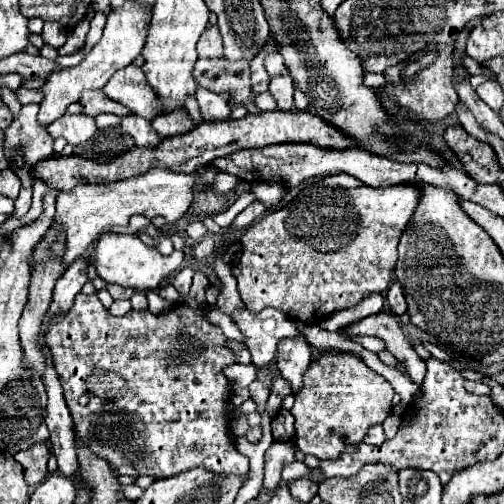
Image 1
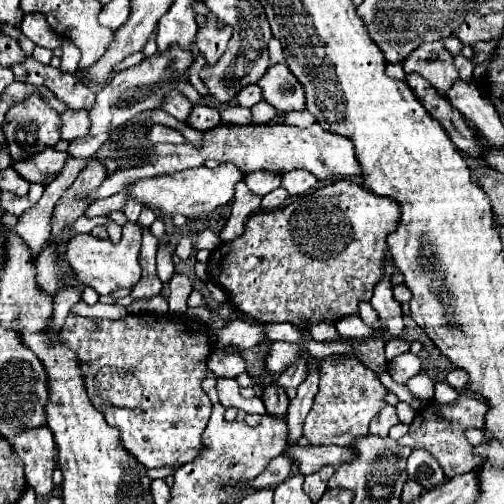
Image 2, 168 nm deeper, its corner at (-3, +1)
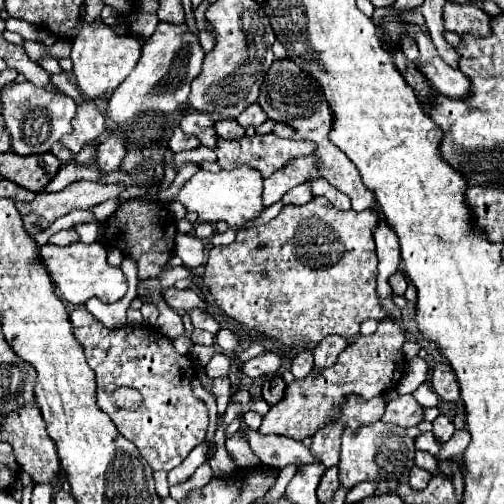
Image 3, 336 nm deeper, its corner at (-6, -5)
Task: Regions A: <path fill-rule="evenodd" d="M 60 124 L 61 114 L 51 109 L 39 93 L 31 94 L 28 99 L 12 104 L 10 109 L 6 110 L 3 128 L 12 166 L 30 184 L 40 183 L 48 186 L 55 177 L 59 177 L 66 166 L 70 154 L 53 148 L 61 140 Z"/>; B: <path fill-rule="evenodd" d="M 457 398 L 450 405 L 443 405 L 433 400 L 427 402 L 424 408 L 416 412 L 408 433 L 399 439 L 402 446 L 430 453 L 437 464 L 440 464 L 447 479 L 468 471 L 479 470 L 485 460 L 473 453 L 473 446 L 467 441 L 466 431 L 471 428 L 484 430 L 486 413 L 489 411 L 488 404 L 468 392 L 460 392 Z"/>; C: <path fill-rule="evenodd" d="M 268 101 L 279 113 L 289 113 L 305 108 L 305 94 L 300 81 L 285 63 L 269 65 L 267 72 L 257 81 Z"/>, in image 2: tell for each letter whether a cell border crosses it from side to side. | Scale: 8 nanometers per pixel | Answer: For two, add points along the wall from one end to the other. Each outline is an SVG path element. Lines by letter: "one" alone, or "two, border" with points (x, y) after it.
A: two, border (52, 148), (43, 148), (30, 159), (14, 161), (12, 163)
B: one
C: one

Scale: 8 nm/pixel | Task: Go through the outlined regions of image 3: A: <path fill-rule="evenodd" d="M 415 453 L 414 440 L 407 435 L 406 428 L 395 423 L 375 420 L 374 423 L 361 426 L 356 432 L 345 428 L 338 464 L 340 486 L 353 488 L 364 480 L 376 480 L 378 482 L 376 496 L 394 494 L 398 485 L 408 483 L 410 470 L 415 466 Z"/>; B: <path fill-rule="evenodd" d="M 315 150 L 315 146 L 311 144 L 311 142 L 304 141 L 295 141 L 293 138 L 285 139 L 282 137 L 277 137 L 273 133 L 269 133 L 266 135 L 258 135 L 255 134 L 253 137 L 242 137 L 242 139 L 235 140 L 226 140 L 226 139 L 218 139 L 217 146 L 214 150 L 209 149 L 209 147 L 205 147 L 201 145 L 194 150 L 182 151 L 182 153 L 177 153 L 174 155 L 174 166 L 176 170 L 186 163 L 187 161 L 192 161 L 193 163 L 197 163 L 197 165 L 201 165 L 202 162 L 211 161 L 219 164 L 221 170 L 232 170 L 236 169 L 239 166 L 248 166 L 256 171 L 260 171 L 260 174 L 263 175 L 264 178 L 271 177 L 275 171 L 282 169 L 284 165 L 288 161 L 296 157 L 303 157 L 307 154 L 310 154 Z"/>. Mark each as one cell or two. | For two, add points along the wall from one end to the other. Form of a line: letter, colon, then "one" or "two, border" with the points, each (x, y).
A: one
B: one

